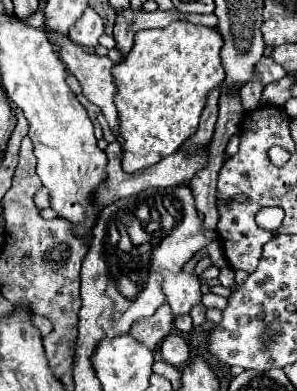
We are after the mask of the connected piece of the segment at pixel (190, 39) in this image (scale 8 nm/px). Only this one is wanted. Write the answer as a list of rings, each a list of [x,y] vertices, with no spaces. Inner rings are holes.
[[[174,21],[164,29],[146,29],[136,33],[134,47],[122,59],[122,63],[112,69],[112,77],[116,81],[116,109],[120,119],[120,135],[124,139],[122,169],[126,173],[134,173],[158,163],[166,155],[172,155],[176,149],[180,149],[182,143],[188,141],[192,133],[196,133],[196,125],[206,105],[208,91],[224,81],[220,49],[222,37],[216,29],[194,25],[188,21]]]

